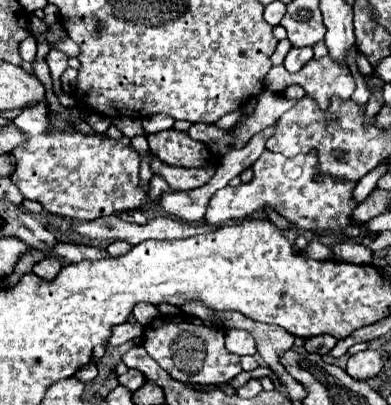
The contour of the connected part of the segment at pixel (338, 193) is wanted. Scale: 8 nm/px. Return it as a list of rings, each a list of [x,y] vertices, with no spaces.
[[[264,151],[260,159],[252,165],[254,177],[248,183],[240,183],[238,187],[224,187],[214,193],[210,199],[208,211],[204,219],[208,223],[222,223],[230,219],[250,219],[256,211],[264,207],[272,207],[278,215],[288,219],[298,229],[318,229],[318,231],[340,231],[346,239],[356,239],[362,234],[360,224],[354,224],[352,213],[360,205],[354,199],[354,185],[358,181],[336,179],[332,175],[324,175],[318,169],[316,151],[284,157],[274,151]]]

